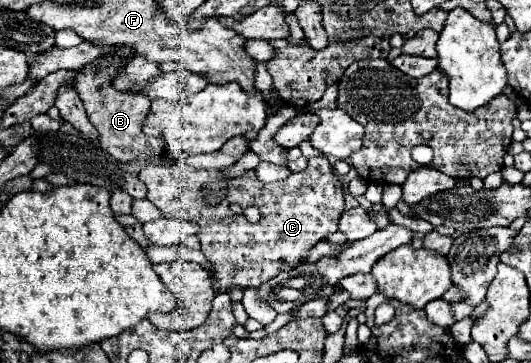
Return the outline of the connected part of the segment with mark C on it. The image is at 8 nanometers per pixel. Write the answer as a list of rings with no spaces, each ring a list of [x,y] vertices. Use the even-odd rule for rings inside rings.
[[[326,156],[310,158],[304,172],[274,184],[262,184],[254,170],[228,178],[222,172],[196,170],[184,162],[174,162],[170,166],[148,164],[140,170],[138,178],[146,184],[146,198],[156,204],[166,218],[184,218],[200,224],[196,236],[202,242],[204,256],[216,270],[216,292],[226,292],[230,286],[258,288],[258,284],[268,282],[282,270],[302,264],[316,242],[326,240],[328,234],[338,230],[338,216],[344,212],[342,184],[332,172],[332,164]],[[212,180],[222,180],[228,186],[220,204],[206,204],[202,190],[196,190],[196,186],[206,186]],[[250,204],[256,204],[262,212],[258,224],[250,224],[242,214],[242,208]]]

